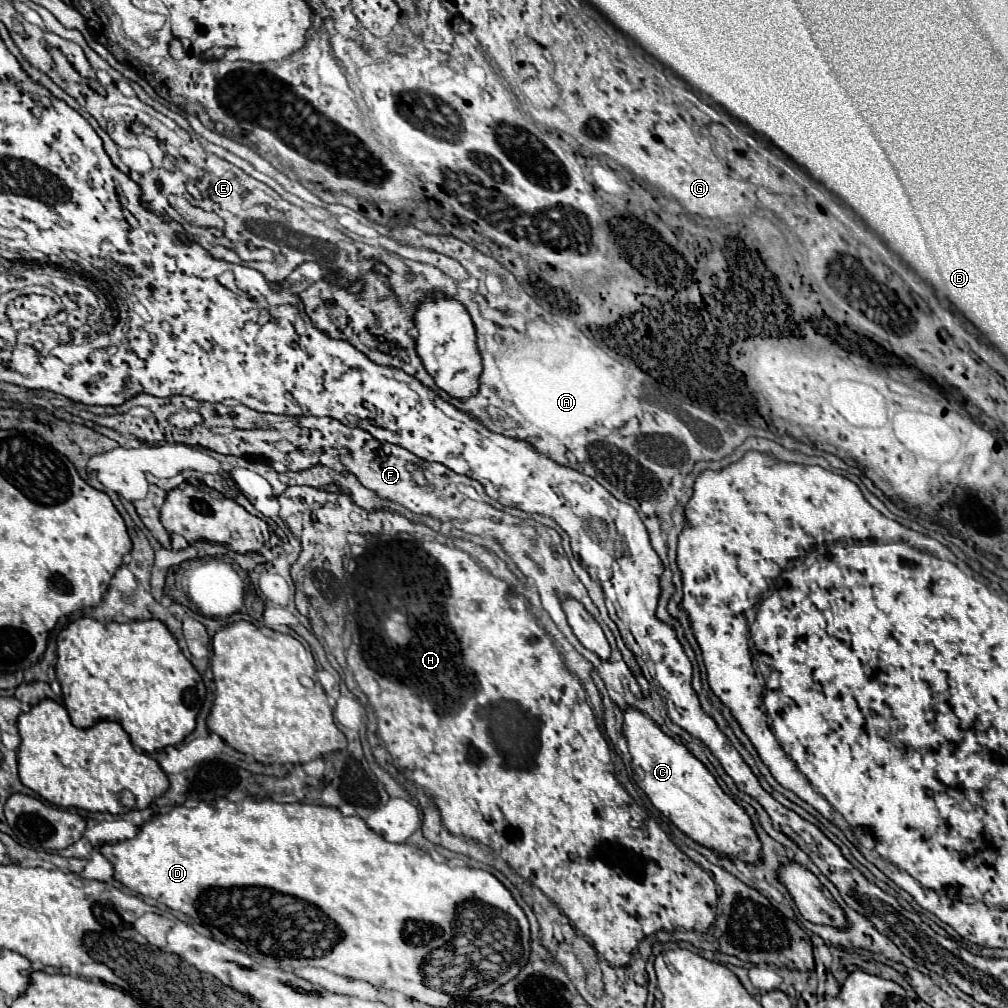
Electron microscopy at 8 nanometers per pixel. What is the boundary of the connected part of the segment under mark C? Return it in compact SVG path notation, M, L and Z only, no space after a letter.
M629 704L621 706L621 734L633 758L633 780L681 832L721 856L735 856L741 862L759 860L761 844L749 816L719 788L711 772L681 742L669 738L649 716Z

